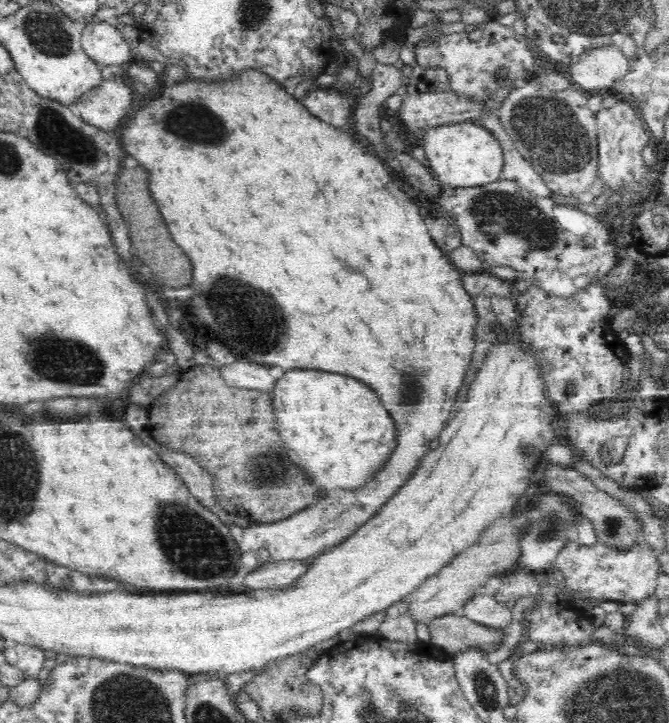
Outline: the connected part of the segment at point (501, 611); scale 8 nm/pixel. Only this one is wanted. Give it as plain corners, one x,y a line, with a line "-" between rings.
492,591
485,596
475,595
460,610
461,616
466,616
472,620
495,629
504,629
510,626
512,617
517,611
510,610
506,605
498,603

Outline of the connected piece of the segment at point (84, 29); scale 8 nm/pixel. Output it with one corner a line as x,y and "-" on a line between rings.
107,22
81,26
81,46
97,66
125,66
135,61
122,33

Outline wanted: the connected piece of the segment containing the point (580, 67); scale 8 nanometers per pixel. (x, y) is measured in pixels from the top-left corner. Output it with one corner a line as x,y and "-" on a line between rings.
605,46
583,52
576,64
568,66
573,87
588,94
598,90
610,90
629,71
629,61
615,46

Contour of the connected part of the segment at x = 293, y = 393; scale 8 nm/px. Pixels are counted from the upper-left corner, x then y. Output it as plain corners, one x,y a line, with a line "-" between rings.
290,370
276,381
272,397
276,427
285,447
290,454
296,454
292,456
293,461
302,470
302,474
322,492
335,492
338,488
362,488
384,466
384,462
398,446
394,420
382,406
378,394
354,378
344,378
340,374
320,370

